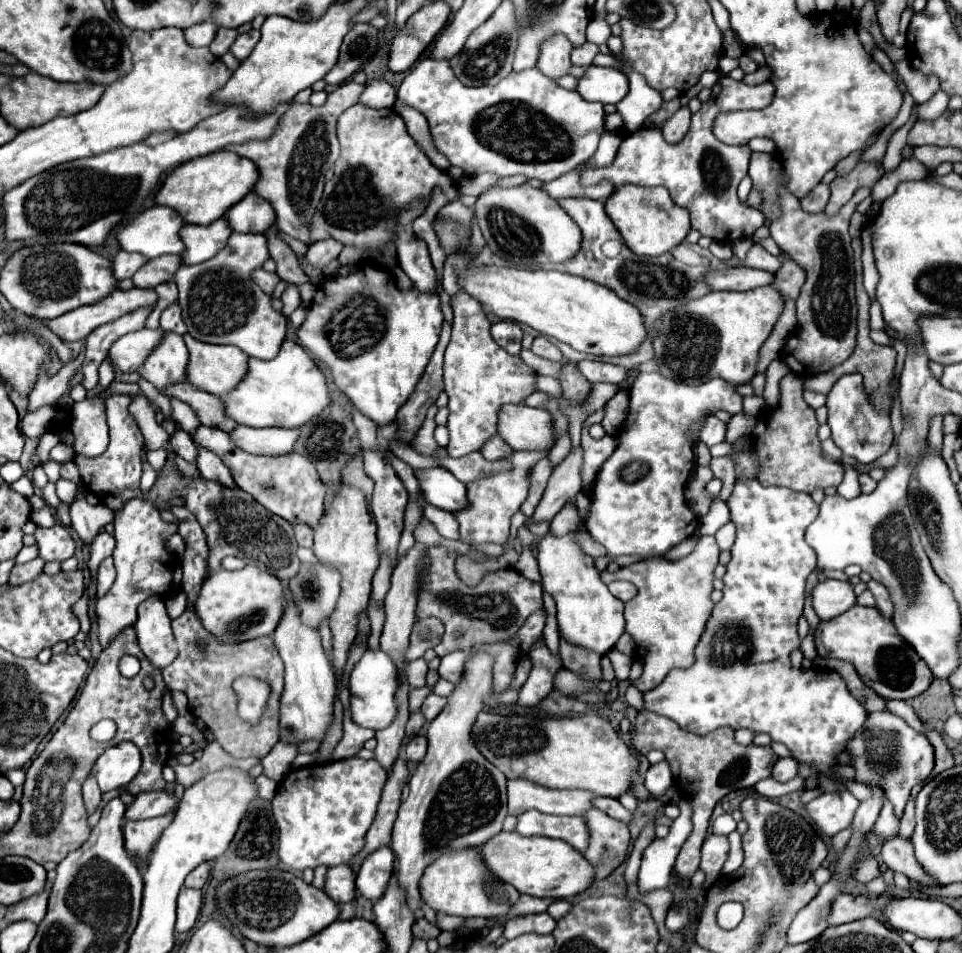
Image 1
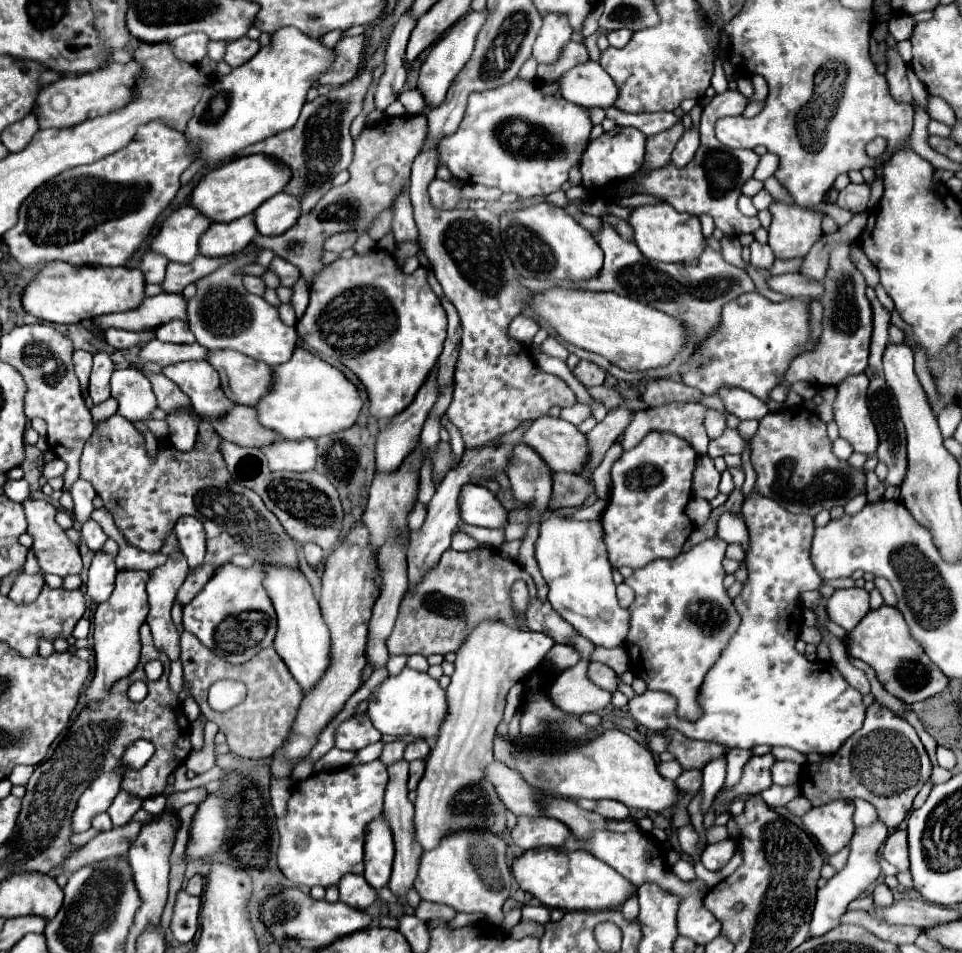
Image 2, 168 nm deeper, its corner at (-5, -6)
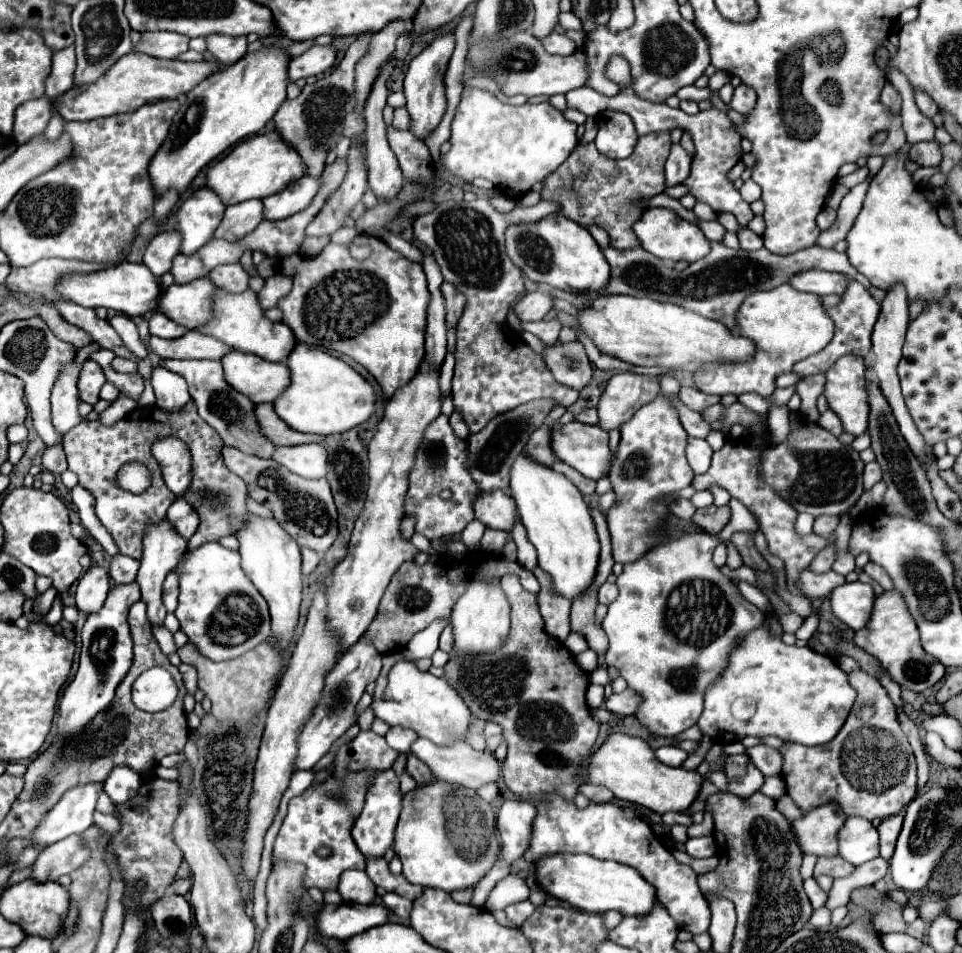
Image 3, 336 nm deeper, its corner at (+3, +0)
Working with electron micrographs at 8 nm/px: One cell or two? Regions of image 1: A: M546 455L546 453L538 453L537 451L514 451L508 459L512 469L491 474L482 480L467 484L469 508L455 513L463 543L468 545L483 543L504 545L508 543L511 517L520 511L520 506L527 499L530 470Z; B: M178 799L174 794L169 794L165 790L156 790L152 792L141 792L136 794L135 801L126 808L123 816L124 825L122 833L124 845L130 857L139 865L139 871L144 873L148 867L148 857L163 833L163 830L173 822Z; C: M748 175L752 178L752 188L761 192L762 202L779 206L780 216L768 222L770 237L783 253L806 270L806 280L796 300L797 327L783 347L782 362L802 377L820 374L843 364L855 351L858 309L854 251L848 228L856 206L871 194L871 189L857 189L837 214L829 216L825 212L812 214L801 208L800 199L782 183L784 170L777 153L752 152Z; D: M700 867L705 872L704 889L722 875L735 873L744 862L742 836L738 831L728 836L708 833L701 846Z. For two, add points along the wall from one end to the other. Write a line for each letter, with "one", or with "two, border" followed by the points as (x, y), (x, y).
A: one
B: two, border (175, 809), (169, 810), (162, 815), (124, 822)
C: one
D: two, border (727, 836), (729, 849), (721, 868), (722, 874)

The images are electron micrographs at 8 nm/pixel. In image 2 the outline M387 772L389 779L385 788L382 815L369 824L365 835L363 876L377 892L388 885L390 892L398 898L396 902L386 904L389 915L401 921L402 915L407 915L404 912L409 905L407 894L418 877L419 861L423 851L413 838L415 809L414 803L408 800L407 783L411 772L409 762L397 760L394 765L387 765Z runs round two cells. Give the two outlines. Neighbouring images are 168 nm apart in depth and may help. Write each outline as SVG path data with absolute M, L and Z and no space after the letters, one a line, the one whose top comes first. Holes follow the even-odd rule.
M397 760L393 764L387 765L387 772L389 774L388 783L385 788L385 798L383 800L382 815L391 830L393 843L395 848L394 862L392 867L392 875L388 881L388 888L396 898L396 902L388 902L386 904L389 915L396 920L401 921L402 915L407 915L406 907L409 905L407 894L412 890L416 877L418 877L419 861L422 856L422 848L420 844L413 838L414 826L414 803L408 800L407 783L411 772L409 762L406 760Z
M383 815L369 824L364 846L364 879L377 892L388 884L392 875L395 848L391 830Z

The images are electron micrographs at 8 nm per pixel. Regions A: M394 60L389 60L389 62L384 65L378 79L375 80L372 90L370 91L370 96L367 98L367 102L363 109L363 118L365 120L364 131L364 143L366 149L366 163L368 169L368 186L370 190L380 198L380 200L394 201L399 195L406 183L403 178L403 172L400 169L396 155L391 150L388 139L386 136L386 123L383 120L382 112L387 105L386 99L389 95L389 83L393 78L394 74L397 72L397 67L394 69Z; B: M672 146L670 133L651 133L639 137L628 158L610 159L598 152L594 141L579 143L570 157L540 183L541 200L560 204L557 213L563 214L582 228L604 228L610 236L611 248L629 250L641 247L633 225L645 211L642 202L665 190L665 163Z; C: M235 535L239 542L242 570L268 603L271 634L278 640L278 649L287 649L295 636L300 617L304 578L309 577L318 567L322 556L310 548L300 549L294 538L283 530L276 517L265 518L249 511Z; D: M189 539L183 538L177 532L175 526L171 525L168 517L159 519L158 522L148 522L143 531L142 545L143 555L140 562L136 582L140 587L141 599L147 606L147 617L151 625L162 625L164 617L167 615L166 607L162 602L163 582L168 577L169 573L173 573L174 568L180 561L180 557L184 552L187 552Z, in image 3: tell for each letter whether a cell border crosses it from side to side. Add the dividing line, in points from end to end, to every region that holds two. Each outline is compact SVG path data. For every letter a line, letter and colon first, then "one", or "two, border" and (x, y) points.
A: one
B: one
C: two, border (301, 549), (300, 570), (304, 577)
D: one

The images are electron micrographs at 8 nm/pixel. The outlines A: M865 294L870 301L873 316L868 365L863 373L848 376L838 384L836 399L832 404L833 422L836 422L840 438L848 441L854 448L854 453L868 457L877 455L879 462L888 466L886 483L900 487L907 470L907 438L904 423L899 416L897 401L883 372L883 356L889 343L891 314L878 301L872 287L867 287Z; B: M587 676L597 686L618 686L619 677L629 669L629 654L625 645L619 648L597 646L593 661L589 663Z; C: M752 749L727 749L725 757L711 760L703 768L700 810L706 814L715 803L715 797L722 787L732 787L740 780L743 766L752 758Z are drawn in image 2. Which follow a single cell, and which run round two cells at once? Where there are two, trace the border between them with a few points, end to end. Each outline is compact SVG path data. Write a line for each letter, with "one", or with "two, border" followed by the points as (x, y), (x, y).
A: two, border (863, 372), (868, 378), (867, 404), (878, 436), (876, 454)
B: two, border (593, 661), (605, 663), (618, 677)
C: two, border (725, 756), (726, 771), (725, 785)

